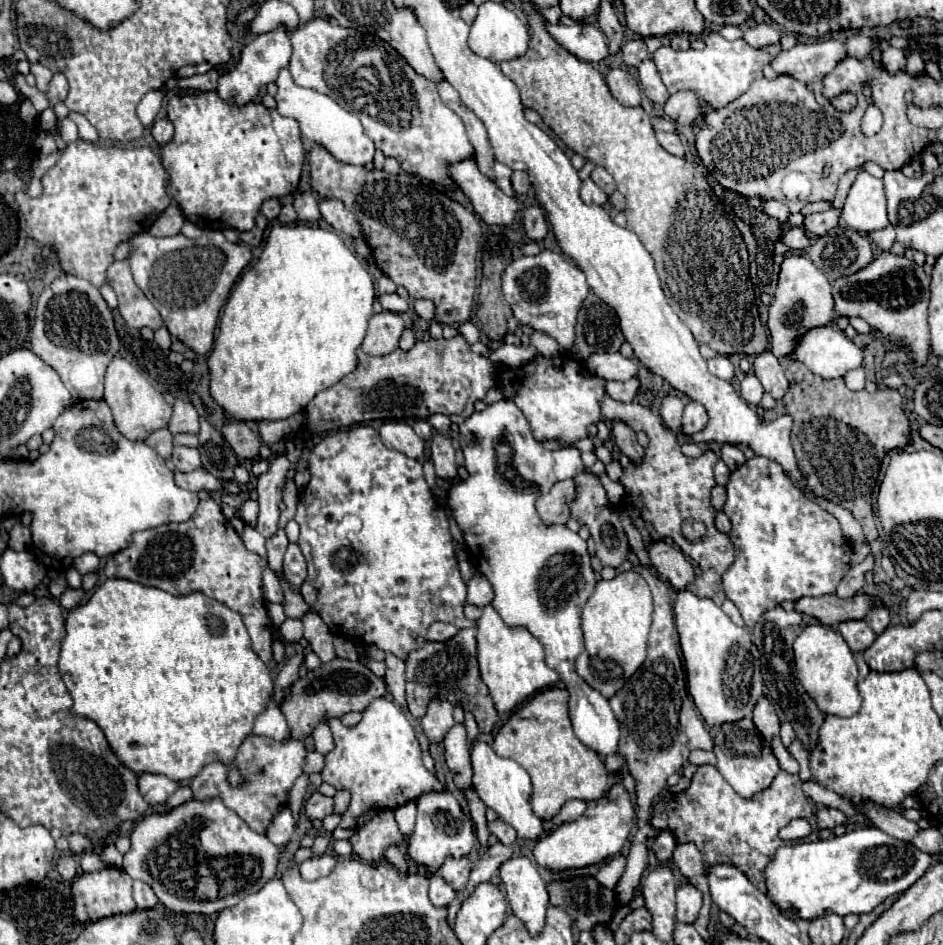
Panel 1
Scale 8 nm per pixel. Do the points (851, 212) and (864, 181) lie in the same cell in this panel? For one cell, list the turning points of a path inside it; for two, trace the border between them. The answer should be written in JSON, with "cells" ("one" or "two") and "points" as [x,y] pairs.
{"cells":"one","points":[[853,215]]}

